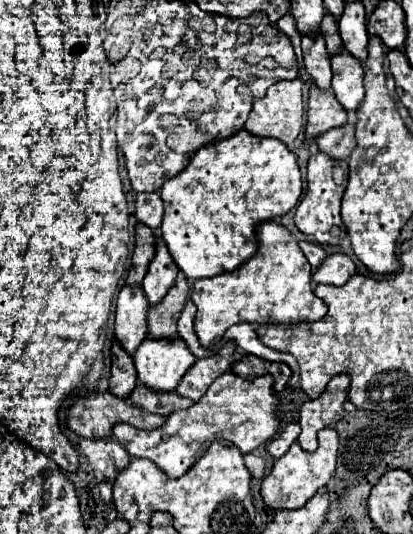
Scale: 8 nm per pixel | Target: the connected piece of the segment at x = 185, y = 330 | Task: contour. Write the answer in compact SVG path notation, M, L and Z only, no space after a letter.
M192 301L186 303L180 319L178 319L178 335L186 341L186 345L190 347L190 351L196 355L196 357L208 357L212 355L212 351L206 351L200 343L198 343L198 337L194 333L194 315L196 315L196 307Z

